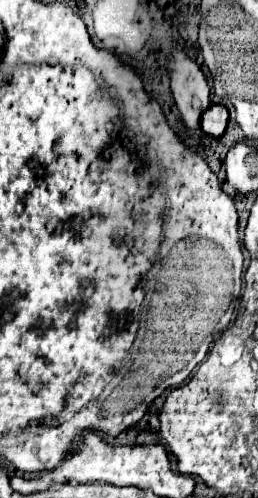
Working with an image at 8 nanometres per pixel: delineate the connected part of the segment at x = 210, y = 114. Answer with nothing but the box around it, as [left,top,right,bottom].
[200,105,228,137]

